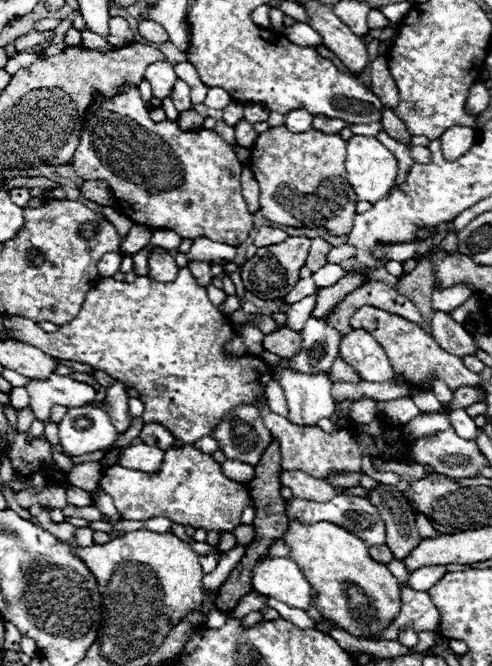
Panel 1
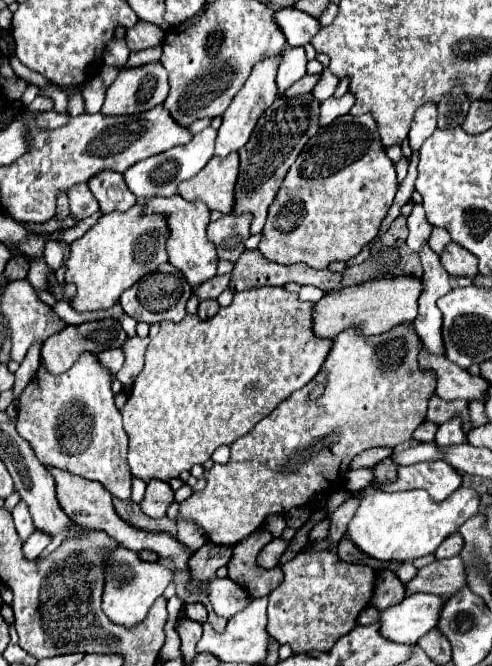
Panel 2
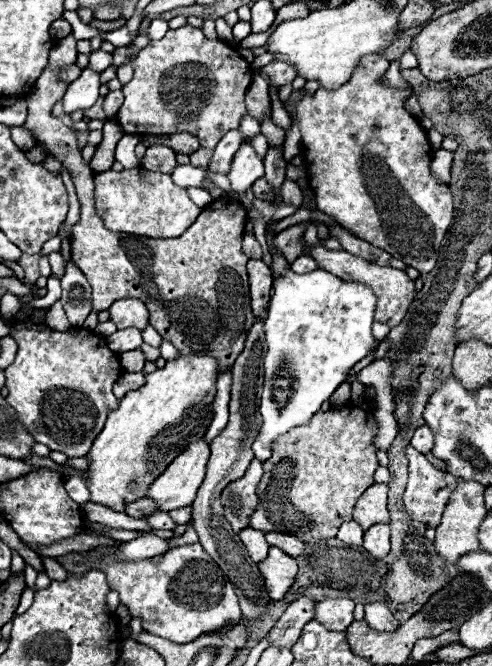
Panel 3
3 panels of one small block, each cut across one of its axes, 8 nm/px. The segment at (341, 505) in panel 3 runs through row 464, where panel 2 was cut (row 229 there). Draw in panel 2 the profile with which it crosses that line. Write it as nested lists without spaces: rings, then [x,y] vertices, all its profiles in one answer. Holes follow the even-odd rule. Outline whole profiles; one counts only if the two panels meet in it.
[[[340,116],[332,124],[320,128],[290,166],[274,202],[268,208],[258,250],[272,262],[302,262],[316,270],[322,270],[336,260],[346,262],[376,238],[380,224],[392,206],[396,190],[396,170],[380,144],[380,136],[376,136],[376,122],[370,116]]]

